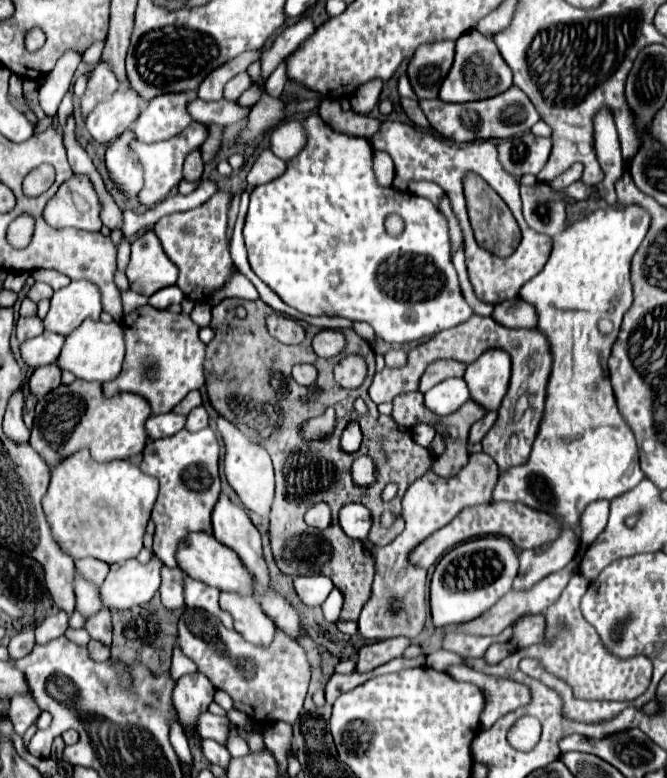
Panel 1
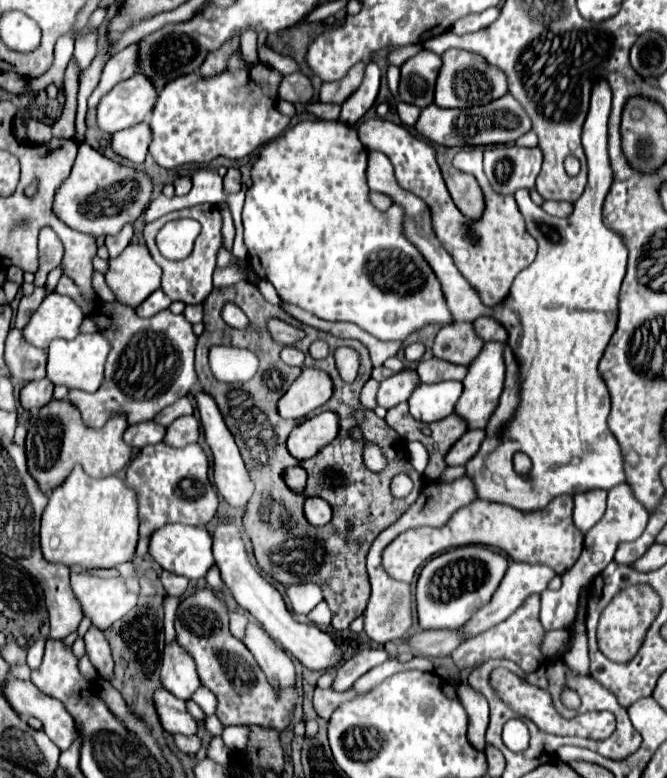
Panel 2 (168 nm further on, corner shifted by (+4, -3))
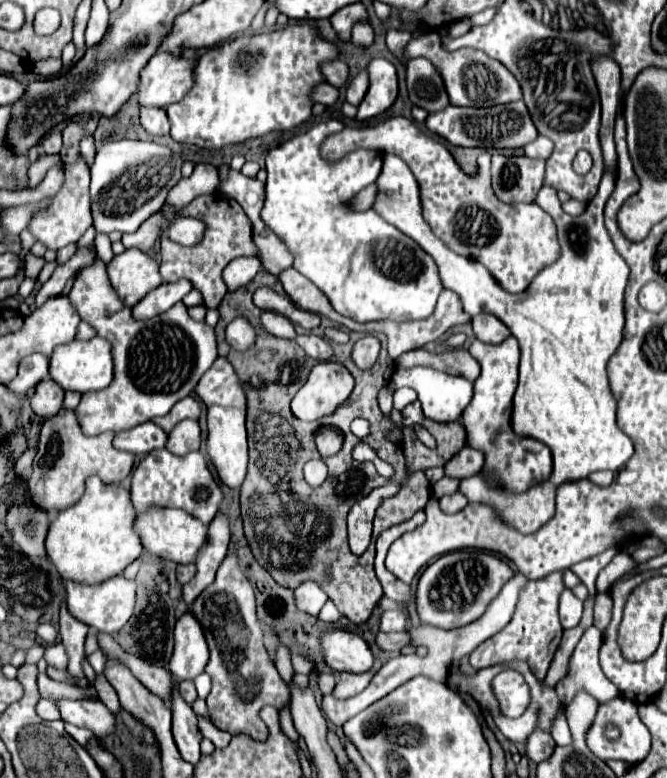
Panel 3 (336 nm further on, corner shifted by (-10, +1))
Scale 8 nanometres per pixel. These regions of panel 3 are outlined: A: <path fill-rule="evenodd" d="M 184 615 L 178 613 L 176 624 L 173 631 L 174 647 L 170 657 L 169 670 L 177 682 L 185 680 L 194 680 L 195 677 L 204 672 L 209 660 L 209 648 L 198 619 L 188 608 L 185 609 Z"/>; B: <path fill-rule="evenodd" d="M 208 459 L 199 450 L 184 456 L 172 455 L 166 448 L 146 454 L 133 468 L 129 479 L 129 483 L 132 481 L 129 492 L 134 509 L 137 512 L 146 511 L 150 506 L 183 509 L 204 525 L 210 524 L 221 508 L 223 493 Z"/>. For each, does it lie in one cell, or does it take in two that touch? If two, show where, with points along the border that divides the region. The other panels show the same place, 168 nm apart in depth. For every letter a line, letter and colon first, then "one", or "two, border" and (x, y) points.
A: one
B: one

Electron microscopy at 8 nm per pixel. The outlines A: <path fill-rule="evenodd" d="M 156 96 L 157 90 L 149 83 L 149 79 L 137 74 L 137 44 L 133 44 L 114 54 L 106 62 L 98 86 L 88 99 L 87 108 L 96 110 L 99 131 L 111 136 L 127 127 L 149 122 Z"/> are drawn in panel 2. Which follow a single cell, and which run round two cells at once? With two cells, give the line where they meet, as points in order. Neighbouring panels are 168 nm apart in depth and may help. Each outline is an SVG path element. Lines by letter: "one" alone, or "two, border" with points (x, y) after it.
A: two, border (136, 74), (118, 82), (97, 103), (96, 109)

